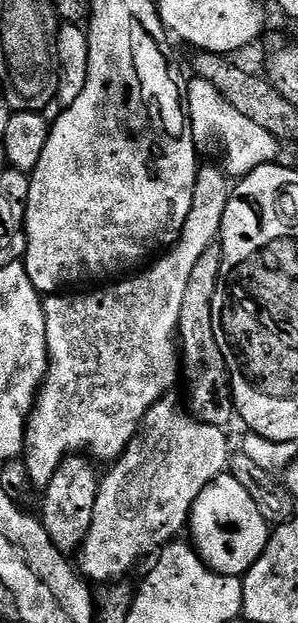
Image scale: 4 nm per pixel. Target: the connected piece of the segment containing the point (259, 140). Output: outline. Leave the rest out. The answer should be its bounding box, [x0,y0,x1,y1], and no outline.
[186,78,281,178]

